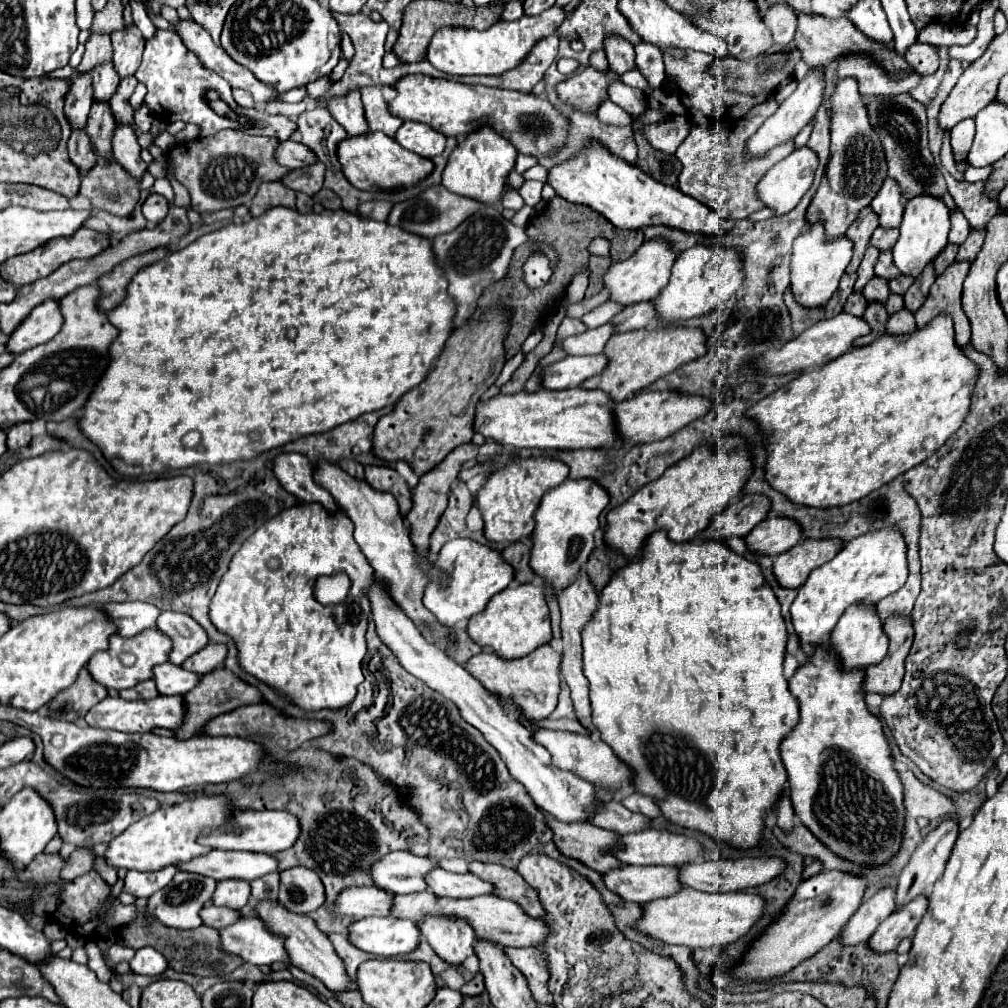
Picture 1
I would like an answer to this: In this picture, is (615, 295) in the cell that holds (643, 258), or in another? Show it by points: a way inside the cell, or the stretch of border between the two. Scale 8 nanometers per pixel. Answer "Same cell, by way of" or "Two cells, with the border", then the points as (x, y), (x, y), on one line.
Same cell, by way of (622, 291)

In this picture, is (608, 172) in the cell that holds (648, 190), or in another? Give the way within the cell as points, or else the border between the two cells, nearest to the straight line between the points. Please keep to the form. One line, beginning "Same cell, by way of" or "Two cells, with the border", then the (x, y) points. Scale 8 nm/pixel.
Same cell, by way of (633, 185), (611, 168)

